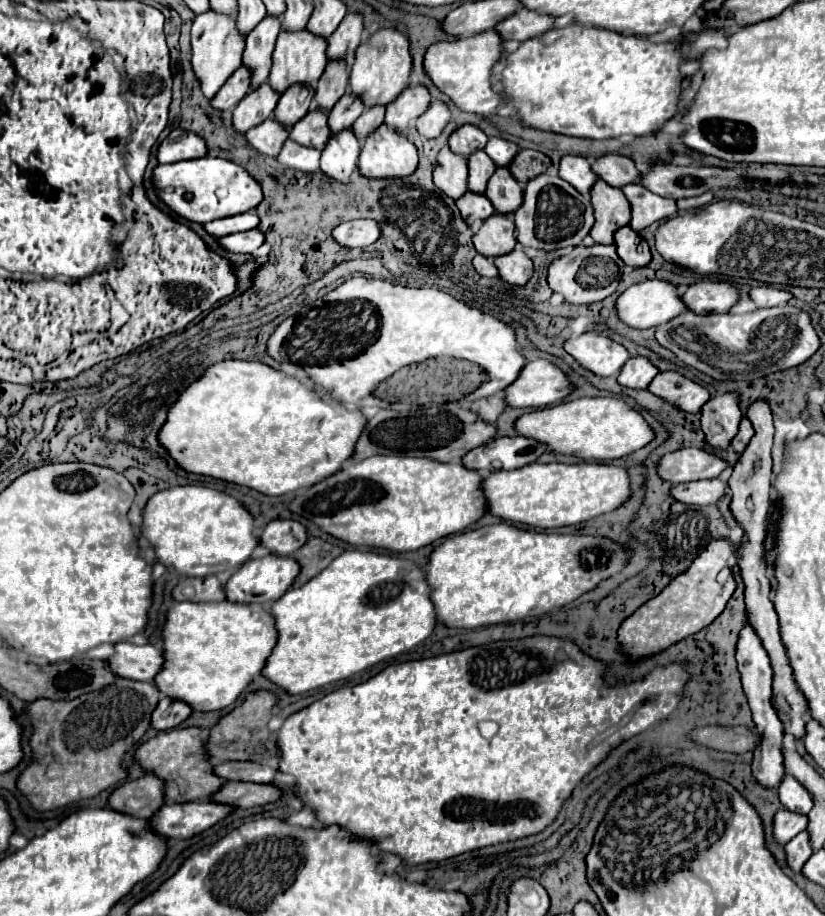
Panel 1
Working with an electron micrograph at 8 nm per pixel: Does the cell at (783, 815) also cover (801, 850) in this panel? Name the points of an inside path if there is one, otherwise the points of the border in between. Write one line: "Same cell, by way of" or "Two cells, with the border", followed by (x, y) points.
Two cells, with the border (784, 846), (789, 841), (791, 841), (791, 839), (793, 839), (795, 835), (798, 835), (799, 833), (801, 833), (801, 831), (807, 830)

